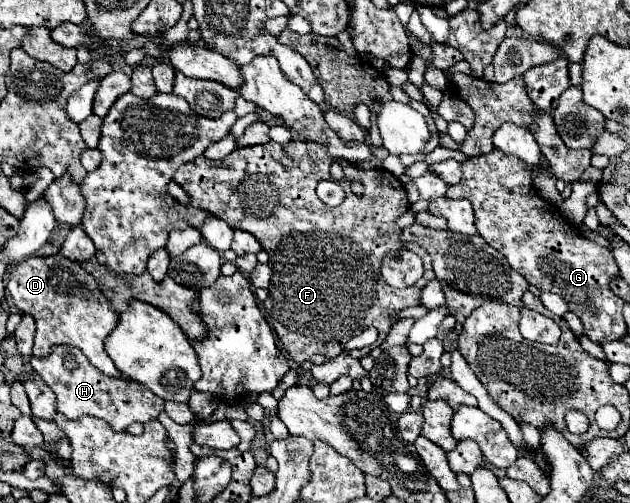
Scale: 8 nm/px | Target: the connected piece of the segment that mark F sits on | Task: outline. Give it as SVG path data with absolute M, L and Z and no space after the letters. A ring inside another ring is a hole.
M268 141L264 145L236 149L232 163L224 167L200 155L178 167L172 177L188 193L194 207L210 211L232 229L252 233L270 255L272 279L264 309L274 333L296 365L304 361L322 365L334 359L334 355L346 351L344 345L350 337L374 325L380 333L378 343L350 353L350 357L368 355L386 339L392 315L404 307L420 305L422 287L434 279L430 255L420 245L406 245L398 239L396 217L410 207L406 189L398 177L386 169L362 171L346 163L342 179L346 191L354 179L362 181L366 191L362 197L348 193L338 207L328 207L318 199L316 185L322 179L330 179L330 163L332 159L322 145L304 141L280 145ZM404 245L422 257L426 271L416 285L392 289L380 275L380 263L386 253Z

